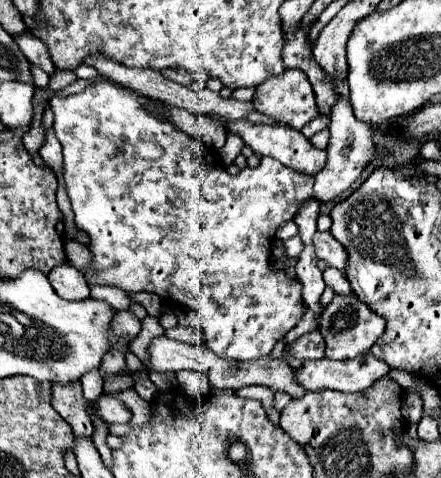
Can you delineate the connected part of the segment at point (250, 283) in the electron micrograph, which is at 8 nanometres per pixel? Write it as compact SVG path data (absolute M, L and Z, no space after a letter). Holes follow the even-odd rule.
M96 80L92 86L88 86L80 94L52 96L50 98L50 108L54 112L52 130L58 138L58 142L62 144L62 152L64 152L64 164L62 164L64 188L66 188L66 194L72 202L72 212L74 212L76 226L78 228L82 226L82 230L90 236L92 266L98 270L96 276L86 274L86 280L88 280L88 284L110 284L110 286L116 286L116 288L126 290L126 292L152 292L152 294L158 294L164 300L190 306L192 310L196 310L200 314L202 326L204 326L204 332L206 332L206 344L216 356L228 358L228 360L238 360L238 362L264 358L284 338L284 334L288 330L292 330L302 320L304 310L306 310L304 300L302 300L300 280L296 276L290 276L290 274L282 272L282 270L276 270L274 264L272 264L270 250L272 250L276 230L284 222L292 220L300 200L308 200L308 196L312 196L312 180L314 178L312 176L300 176L298 172L292 172L290 168L284 168L284 164L280 164L278 160L272 160L270 156L264 156L256 168L244 168L236 176L228 174L220 166L210 166L206 162L198 162L192 156L192 150L186 142L186 138L192 138L192 136L178 130L172 122L160 118L154 110L150 114L150 110L146 110L144 106L150 106L150 98L140 96L138 92L132 92L128 88L122 88L116 82L100 82L100 80ZM140 140L154 140L152 144L156 144L160 148L156 148L156 150L148 148L146 156L156 156L156 154L158 156L156 158L140 156Z

